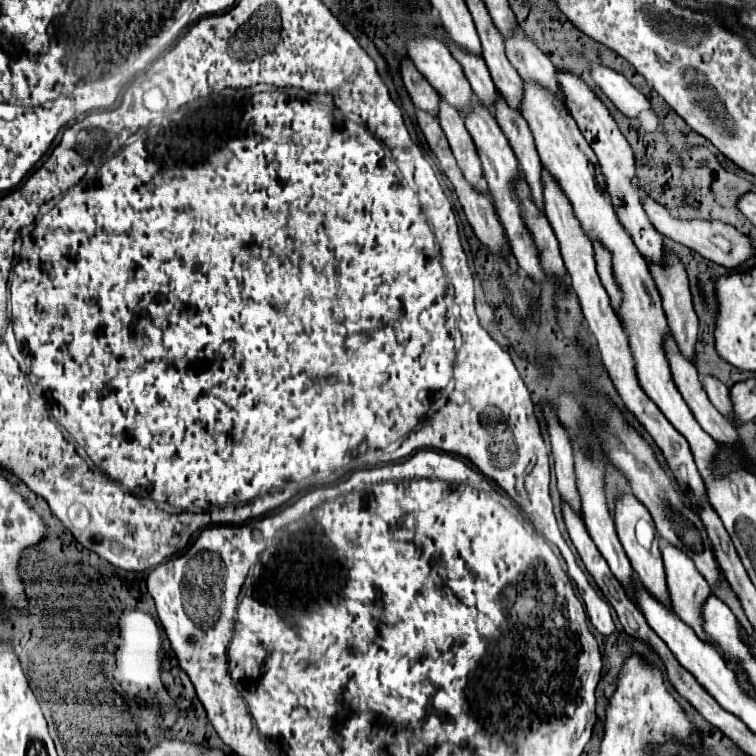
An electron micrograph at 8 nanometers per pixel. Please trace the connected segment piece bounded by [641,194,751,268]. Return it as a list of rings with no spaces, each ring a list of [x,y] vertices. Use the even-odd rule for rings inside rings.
[[[641,194],[641,204],[645,206],[645,214],[649,214],[649,222],[661,236],[667,236],[683,246],[689,246],[691,250],[699,252],[707,260],[713,260],[727,268],[737,268],[751,254],[751,244],[749,244],[747,236],[743,236],[729,224],[717,222],[717,220],[713,220],[713,222],[709,222],[709,220],[677,220],[667,212],[667,208],[663,208],[655,200],[651,200],[647,194]]]

